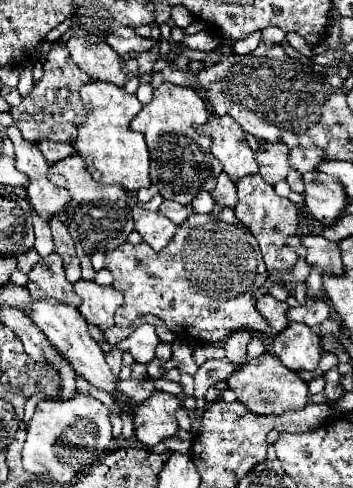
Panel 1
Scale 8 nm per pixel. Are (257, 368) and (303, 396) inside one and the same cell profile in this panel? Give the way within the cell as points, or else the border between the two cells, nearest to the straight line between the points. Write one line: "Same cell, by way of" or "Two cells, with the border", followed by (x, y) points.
Same cell, by way of (278, 385)

